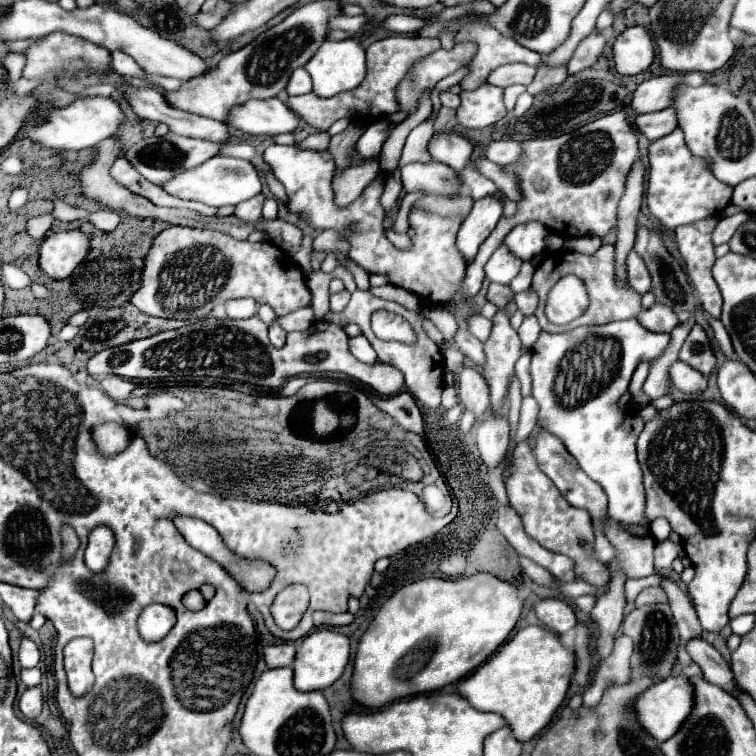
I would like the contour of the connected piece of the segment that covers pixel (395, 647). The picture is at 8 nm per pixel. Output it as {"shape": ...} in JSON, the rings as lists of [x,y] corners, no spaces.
{"shape":[[[487,573],[457,579],[429,577],[401,587],[381,605],[379,613],[373,617],[359,641],[353,665],[355,669],[351,675],[353,699],[363,707],[379,709],[401,697],[437,691],[463,679],[507,639],[521,615],[521,607],[523,601],[519,599],[517,589]]]}

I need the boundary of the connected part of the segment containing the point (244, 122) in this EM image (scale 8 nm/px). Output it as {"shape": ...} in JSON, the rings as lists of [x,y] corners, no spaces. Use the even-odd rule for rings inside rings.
{"shape":[[[277,97],[273,99],[251,99],[245,105],[235,107],[229,113],[227,123],[249,135],[279,135],[291,133],[299,125],[299,115],[291,111]]]}

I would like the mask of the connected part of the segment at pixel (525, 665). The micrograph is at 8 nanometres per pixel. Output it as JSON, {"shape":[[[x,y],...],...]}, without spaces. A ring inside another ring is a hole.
{"shape":[[[539,625],[519,629],[489,661],[485,661],[471,677],[459,683],[457,691],[469,699],[475,709],[499,713],[513,729],[513,737],[529,741],[541,729],[545,729],[559,705],[563,703],[571,675],[575,671],[575,653],[559,641],[557,633],[551,633]]]}

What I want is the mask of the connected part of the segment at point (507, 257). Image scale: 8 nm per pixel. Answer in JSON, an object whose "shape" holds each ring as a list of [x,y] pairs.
{"shape":[[[501,245],[491,259],[485,265],[485,275],[489,277],[489,281],[493,283],[501,283],[501,285],[509,285],[511,279],[519,273],[521,269],[521,259],[517,255],[513,255],[507,245]]]}

